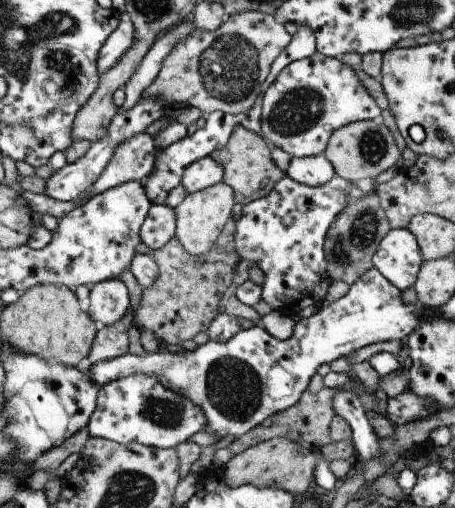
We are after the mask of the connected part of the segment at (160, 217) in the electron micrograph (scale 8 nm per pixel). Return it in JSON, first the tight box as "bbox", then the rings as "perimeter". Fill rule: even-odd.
{"bbox":[140,204,176,250],"perimeter":[[[152,204],[140,229],[141,242],[150,250],[158,250],[175,236],[176,225],[176,213],[172,207]]]}

